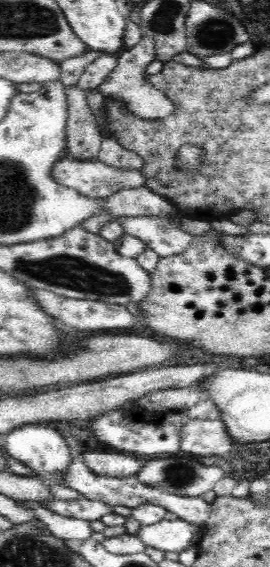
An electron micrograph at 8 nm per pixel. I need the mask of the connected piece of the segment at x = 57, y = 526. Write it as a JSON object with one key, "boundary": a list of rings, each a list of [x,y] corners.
{"boundary":[[[37,508],[35,518],[44,522],[53,536],[68,543],[90,540],[94,532],[89,521],[59,515],[46,508]]]}

